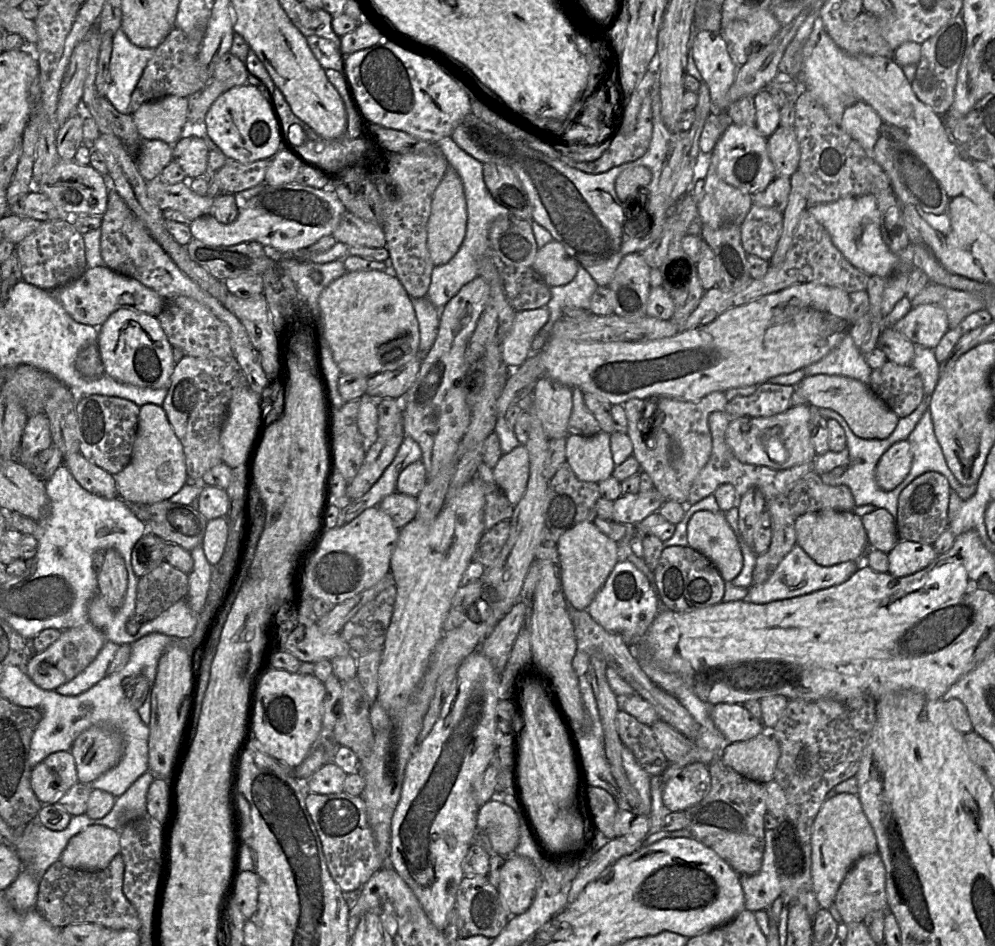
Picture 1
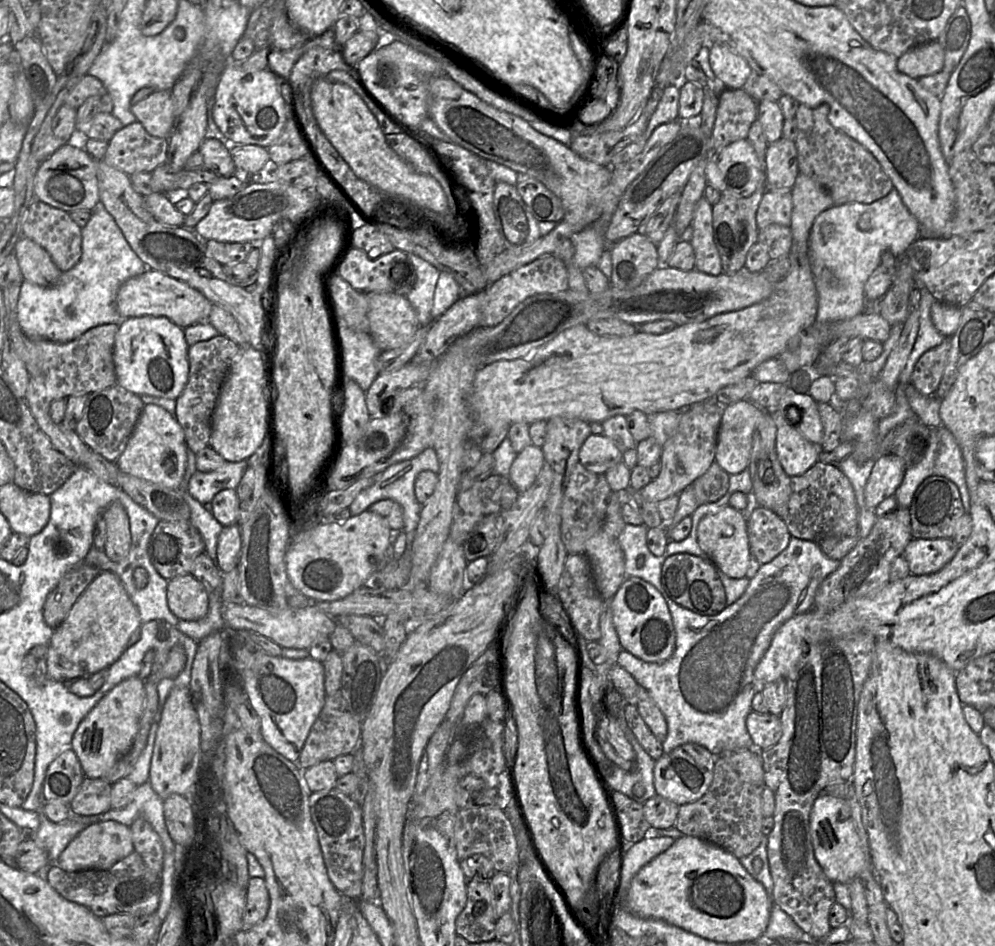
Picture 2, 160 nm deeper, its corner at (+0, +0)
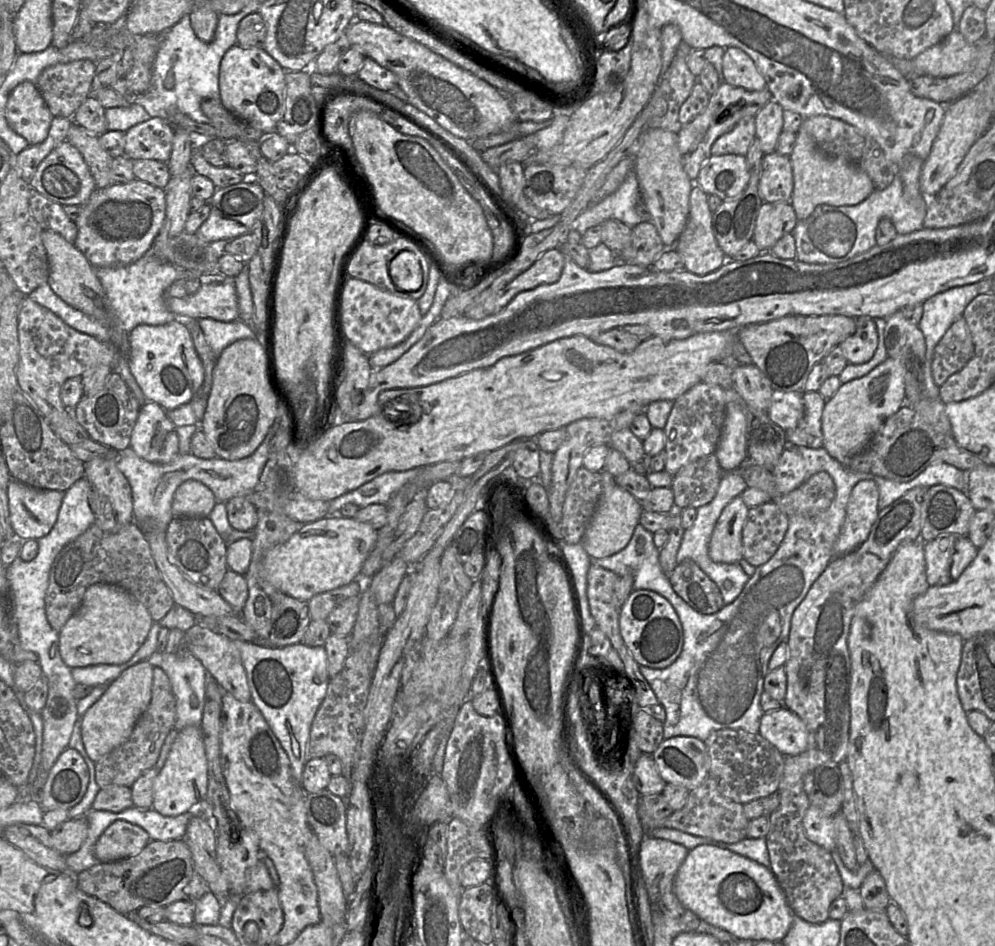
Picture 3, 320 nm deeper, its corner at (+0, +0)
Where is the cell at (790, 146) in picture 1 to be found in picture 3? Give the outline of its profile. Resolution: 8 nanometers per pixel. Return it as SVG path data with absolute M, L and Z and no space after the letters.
M776 151L764 155L758 189L764 202L790 202L793 192L793 175L789 156Z

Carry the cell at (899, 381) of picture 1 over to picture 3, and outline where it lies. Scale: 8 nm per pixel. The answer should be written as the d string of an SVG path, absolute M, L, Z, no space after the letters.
M957 319L935 347L932 359L932 376L941 386L952 374L960 371L972 358L974 343L966 320Z

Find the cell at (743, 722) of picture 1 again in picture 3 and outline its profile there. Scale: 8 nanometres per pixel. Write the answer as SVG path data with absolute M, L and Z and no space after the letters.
M784 706L762 715L758 733L784 756L801 754L810 744L804 722Z

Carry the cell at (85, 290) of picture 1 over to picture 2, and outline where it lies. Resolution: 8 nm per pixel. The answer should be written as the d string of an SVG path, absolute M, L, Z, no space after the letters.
M152 269L126 280L119 288L116 306L123 318L154 316L166 317L186 328L199 322L208 322L212 302L187 283Z

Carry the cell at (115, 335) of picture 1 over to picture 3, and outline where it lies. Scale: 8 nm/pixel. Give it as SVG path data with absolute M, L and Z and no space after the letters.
M184 323L140 324L129 331L129 341L129 368L149 402L173 410L191 401L204 382L204 367Z

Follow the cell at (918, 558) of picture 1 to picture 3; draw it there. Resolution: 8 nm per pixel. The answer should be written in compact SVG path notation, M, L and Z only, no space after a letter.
M942 535L924 543L926 577L930 586L944 586L957 579L972 563L978 548L963 535Z

